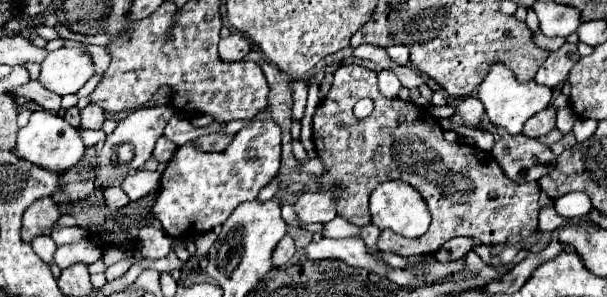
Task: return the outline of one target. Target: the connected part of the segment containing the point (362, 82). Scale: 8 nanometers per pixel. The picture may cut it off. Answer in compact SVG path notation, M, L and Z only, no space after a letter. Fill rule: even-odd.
M344 64L336 74L334 74L334 84L316 108L314 120L312 120L312 136L314 136L314 146L318 150L320 160L326 166L326 174L320 176L320 188L330 188L332 184L342 186L342 194L336 202L338 214L346 218L348 222L356 226L366 226L370 222L370 210L368 210L368 198L372 190L388 180L404 180L412 184L428 202L430 214L432 214L432 224L428 232L420 238L402 238L396 232L380 232L378 238L378 248L380 252L392 252L398 256L416 256L416 254L434 254L444 242L456 236L470 236L476 238L482 244L518 244L530 238L538 230L538 184L518 184L510 180L494 156L490 152L482 152L476 146L468 146L462 142L452 142L448 144L444 140L444 130L440 128L440 122L424 108L416 106L412 102L404 102L400 98L384 98L378 91L378 74L370 68L358 66L358 64ZM374 97L374 112L358 120L352 114L352 108L358 100L362 98Z

